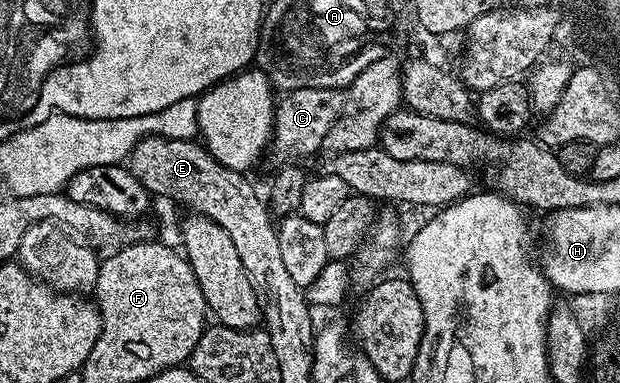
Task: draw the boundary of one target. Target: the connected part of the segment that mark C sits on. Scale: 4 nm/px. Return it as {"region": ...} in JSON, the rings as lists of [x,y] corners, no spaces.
{"region":[[[304,87],[283,92],[274,107],[274,132],[272,150],[278,163],[294,163],[298,157],[319,152],[325,133],[341,115],[344,93],[341,88]]]}

